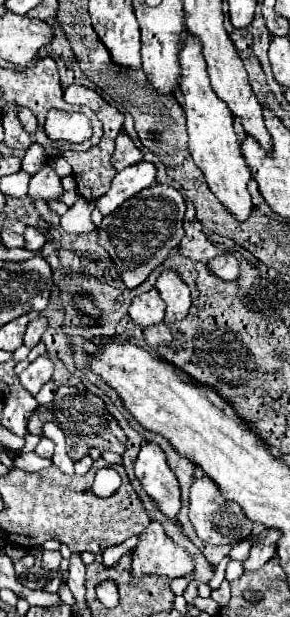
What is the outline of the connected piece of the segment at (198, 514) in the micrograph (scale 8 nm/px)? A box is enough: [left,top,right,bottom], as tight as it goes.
[189,476,253,544]

